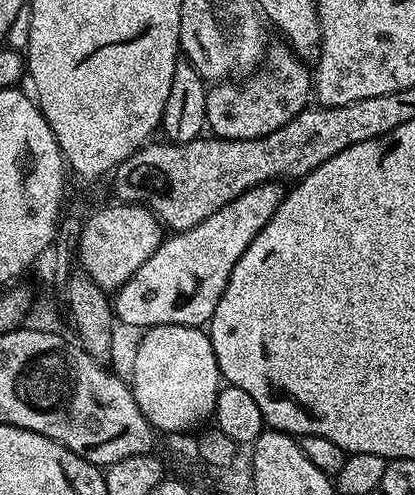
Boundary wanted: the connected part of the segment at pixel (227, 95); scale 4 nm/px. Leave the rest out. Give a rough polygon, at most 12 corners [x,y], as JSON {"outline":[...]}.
{"outline":[[274,43],[238,88],[206,94],[218,140],[275,134],[305,111],[311,72]]}

